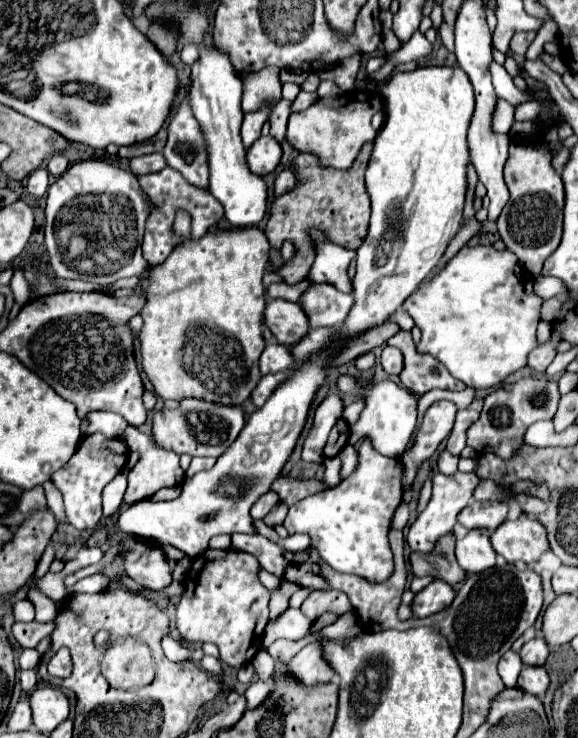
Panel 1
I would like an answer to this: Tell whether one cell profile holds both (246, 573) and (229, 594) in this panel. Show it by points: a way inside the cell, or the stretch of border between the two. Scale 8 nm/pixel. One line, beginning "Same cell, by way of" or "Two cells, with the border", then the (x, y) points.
Same cell, by way of (238, 583)

